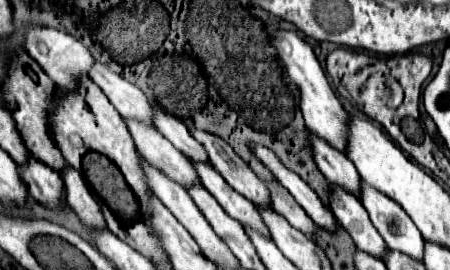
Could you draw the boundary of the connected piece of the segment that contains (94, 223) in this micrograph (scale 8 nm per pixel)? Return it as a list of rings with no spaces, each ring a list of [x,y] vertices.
[[[67,168],[61,174],[63,182],[65,182],[65,198],[67,204],[77,212],[81,224],[85,228],[107,228],[101,206],[97,204],[97,200],[91,196],[85,180],[81,178],[81,174],[75,168]]]

